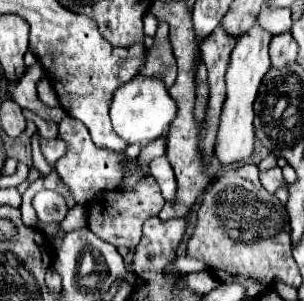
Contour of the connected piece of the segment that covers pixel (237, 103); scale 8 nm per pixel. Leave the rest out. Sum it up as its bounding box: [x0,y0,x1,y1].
[214,25,272,167]

